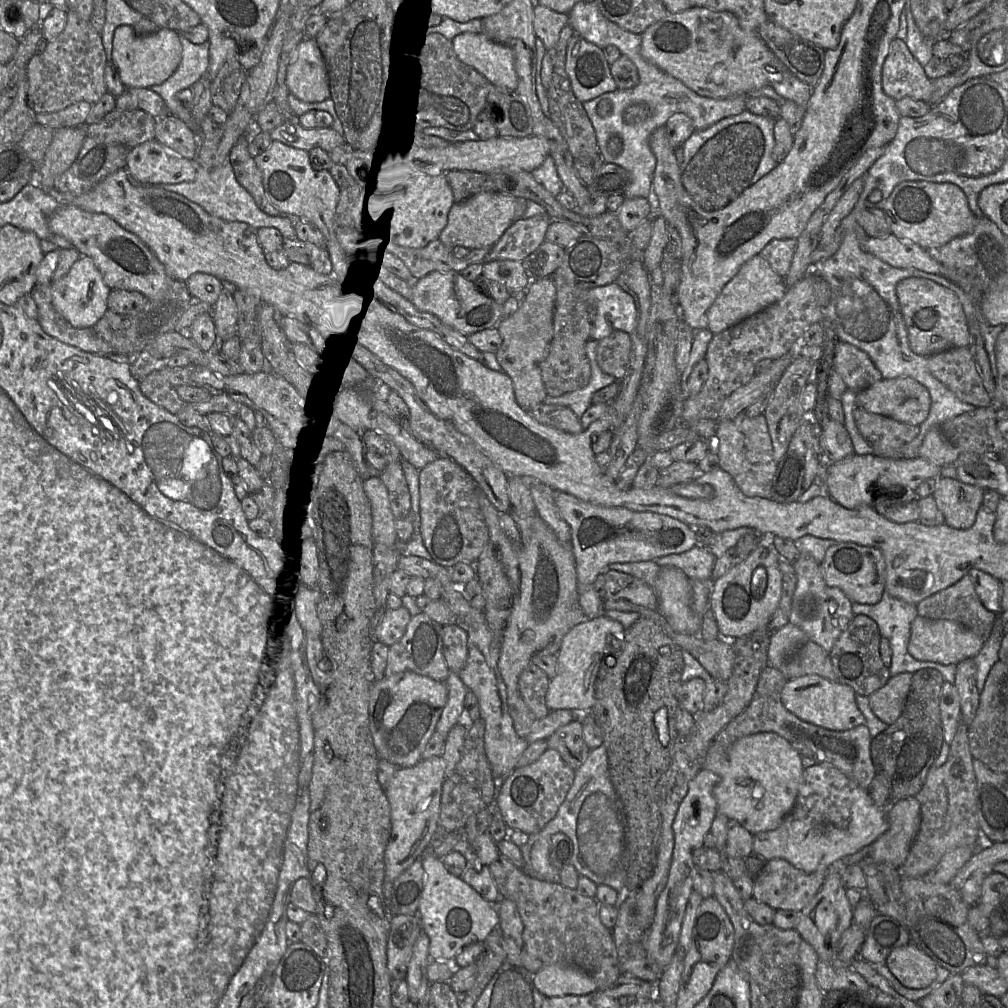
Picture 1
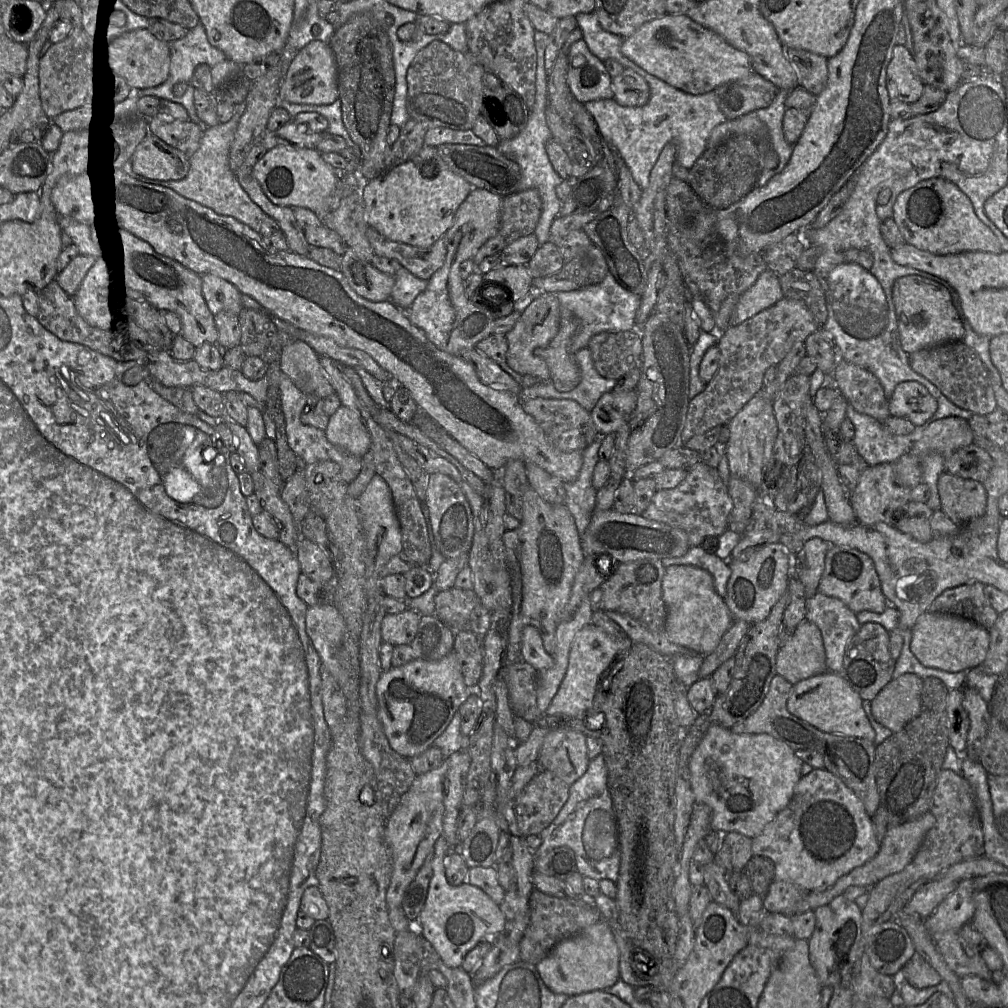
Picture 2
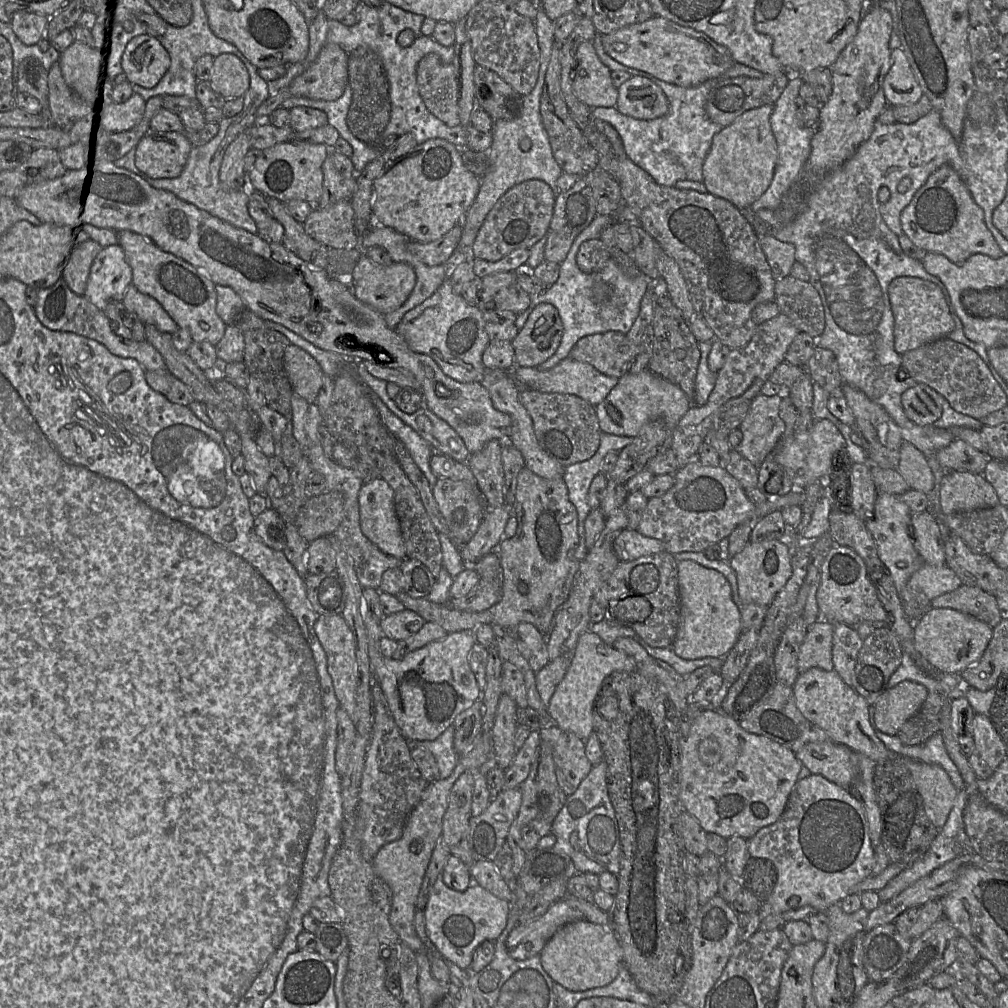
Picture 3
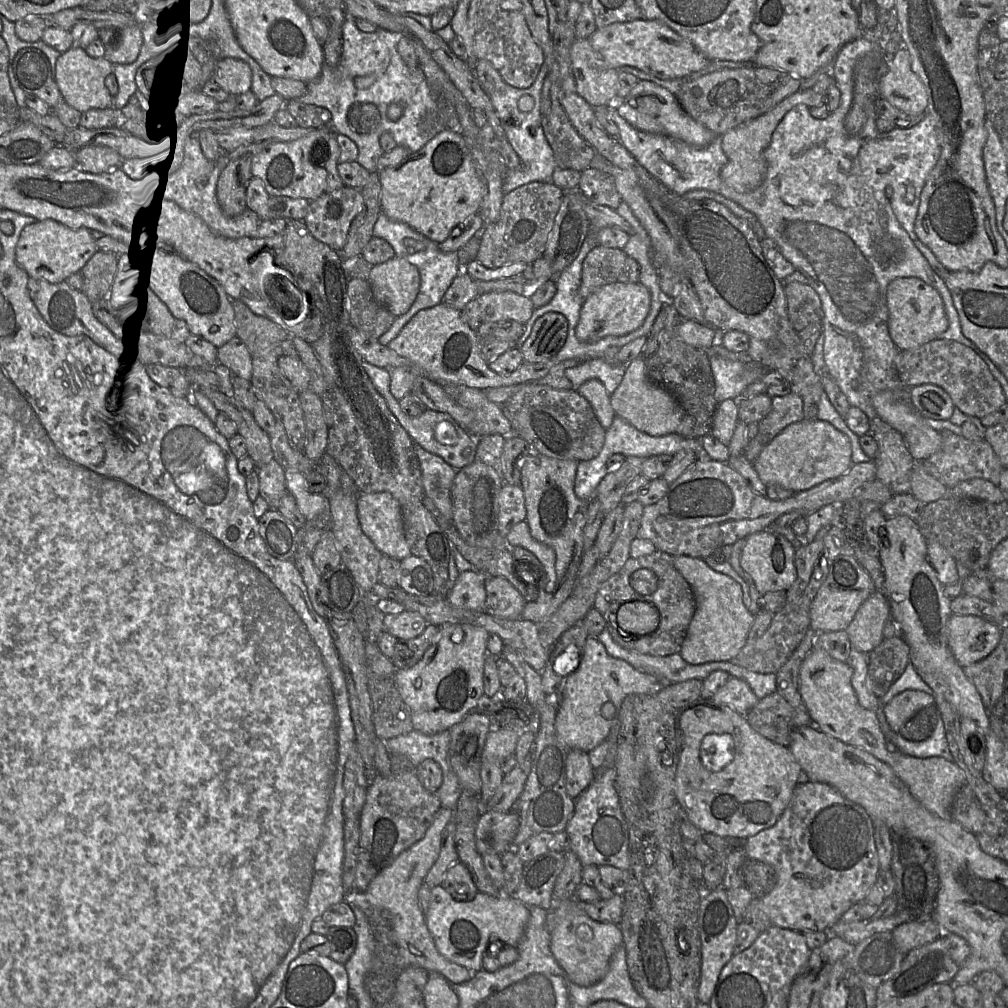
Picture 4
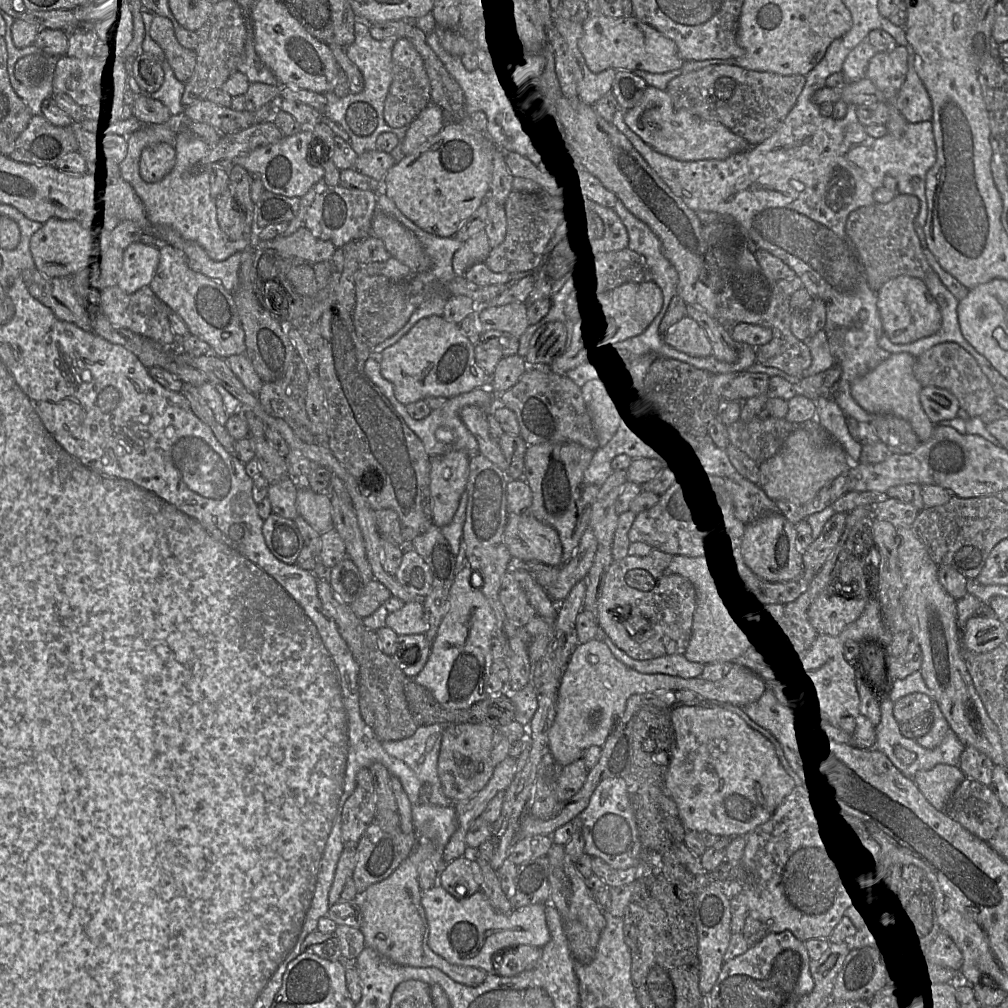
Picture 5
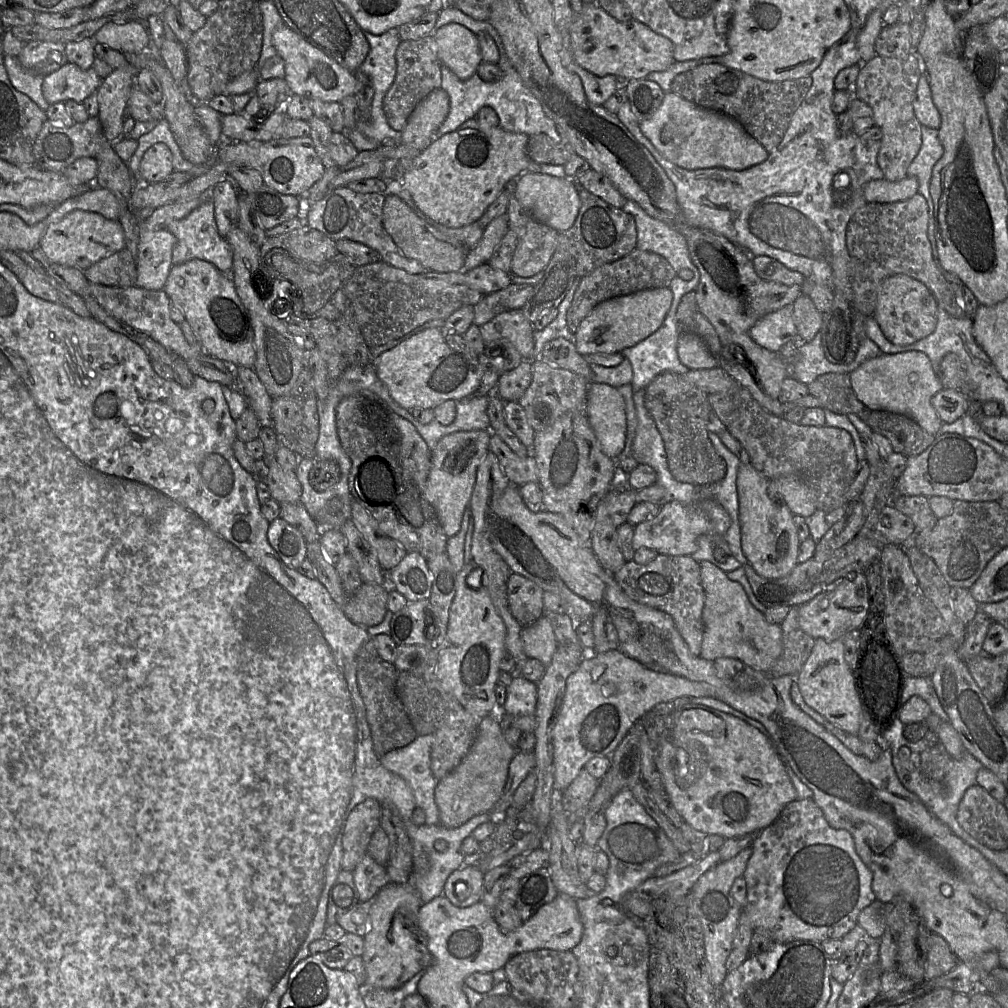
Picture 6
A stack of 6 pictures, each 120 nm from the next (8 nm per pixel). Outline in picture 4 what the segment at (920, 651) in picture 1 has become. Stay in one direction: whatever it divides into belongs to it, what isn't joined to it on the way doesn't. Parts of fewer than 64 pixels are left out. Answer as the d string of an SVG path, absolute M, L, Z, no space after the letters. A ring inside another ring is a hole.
M952 614L948 643L960 666L966 667L990 655L1001 639L1001 626L973 615Z

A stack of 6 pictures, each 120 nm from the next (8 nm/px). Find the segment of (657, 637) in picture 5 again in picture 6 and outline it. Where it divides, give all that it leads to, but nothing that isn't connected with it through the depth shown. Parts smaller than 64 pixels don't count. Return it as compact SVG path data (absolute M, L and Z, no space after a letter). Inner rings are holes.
M658 554L653 561L646 565L640 565L634 560L626 561L612 575L631 599L669 614L690 653L694 656L700 655L704 632L702 611L705 593L701 583L699 563L691 555Z

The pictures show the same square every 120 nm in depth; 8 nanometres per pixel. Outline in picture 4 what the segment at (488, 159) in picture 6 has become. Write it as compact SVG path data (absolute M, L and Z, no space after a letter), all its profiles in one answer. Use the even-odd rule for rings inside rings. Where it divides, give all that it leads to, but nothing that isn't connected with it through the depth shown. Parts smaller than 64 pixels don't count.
M441 128L420 150L400 163L379 171L381 212L388 218L403 222L428 239L441 243L452 229L468 216L478 213L483 182L461 132Z

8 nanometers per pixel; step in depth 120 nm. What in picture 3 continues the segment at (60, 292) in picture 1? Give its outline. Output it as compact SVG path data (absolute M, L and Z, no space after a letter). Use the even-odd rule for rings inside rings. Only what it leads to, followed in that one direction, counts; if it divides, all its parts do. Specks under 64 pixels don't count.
M118 244L104 247L92 263L84 297L104 311L111 302L122 302L130 285L132 269L123 249Z

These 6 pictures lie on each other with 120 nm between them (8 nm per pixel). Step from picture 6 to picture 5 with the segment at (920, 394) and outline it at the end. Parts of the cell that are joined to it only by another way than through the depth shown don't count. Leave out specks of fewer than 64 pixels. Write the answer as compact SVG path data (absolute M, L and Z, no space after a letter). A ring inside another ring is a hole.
M900 352L891 354L877 367L857 378L851 386L851 394L855 401L868 413L891 413L907 420L921 443L927 442L935 428L920 402L920 392L923 388L916 379L913 367L916 357Z

